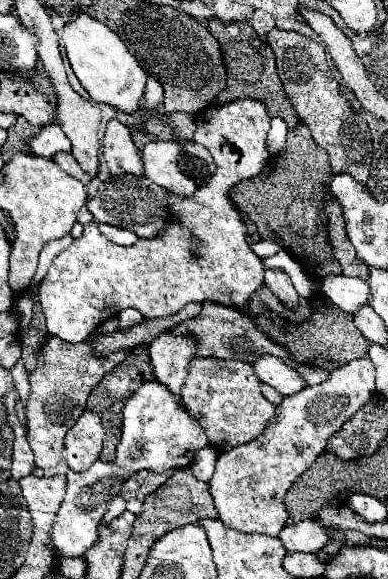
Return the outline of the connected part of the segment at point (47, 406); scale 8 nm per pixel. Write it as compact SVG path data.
M49 337L39 349L37 365L29 373L29 399L25 403L27 409L27 441L35 453L35 467L47 469L57 467L63 453L65 433L75 425L79 415L85 411L85 401L91 389L109 373L117 363L121 363L129 353L117 351L109 357L97 359L91 353L89 339L83 343L67 343L59 341L59 337Z

